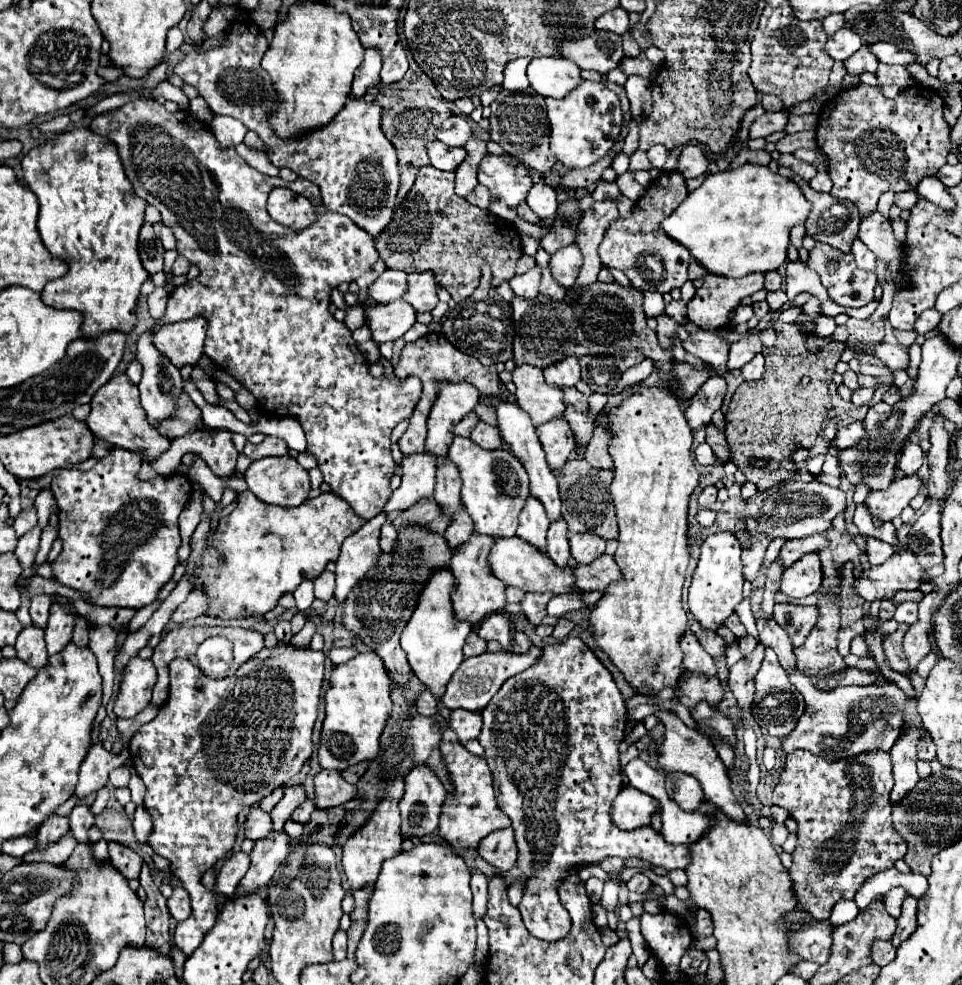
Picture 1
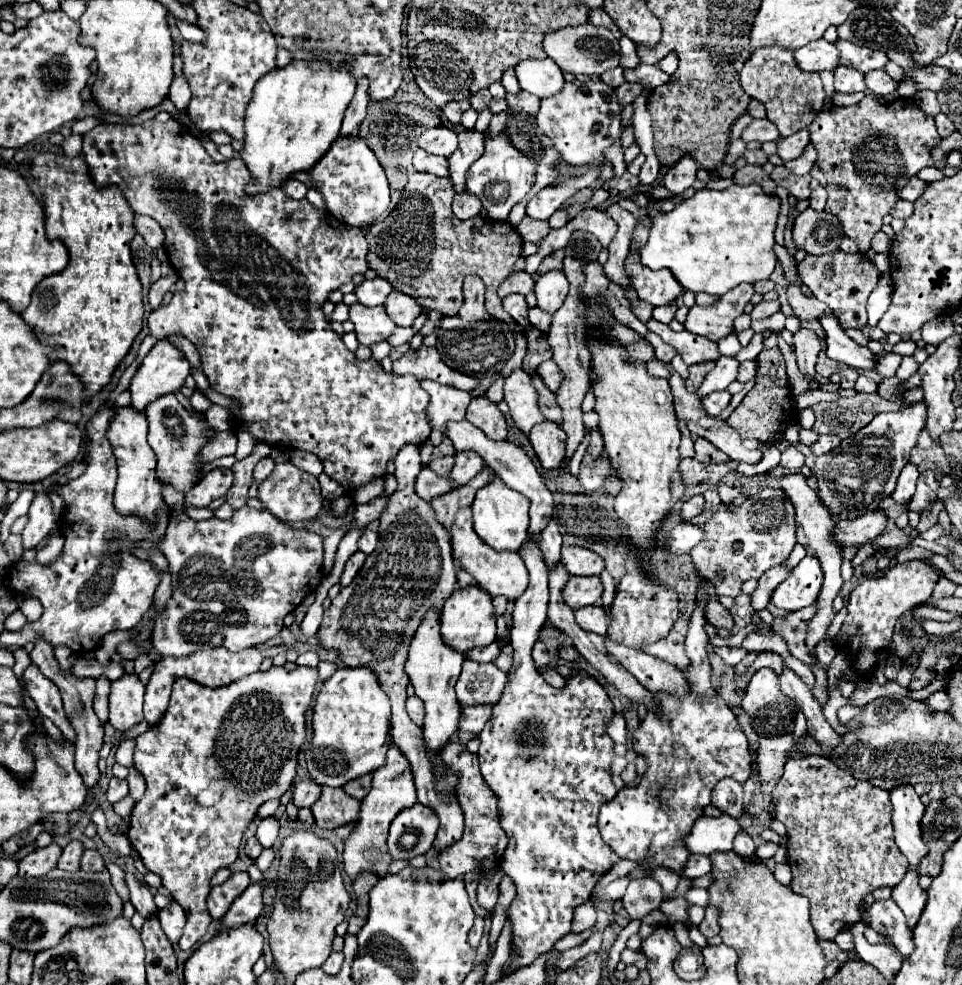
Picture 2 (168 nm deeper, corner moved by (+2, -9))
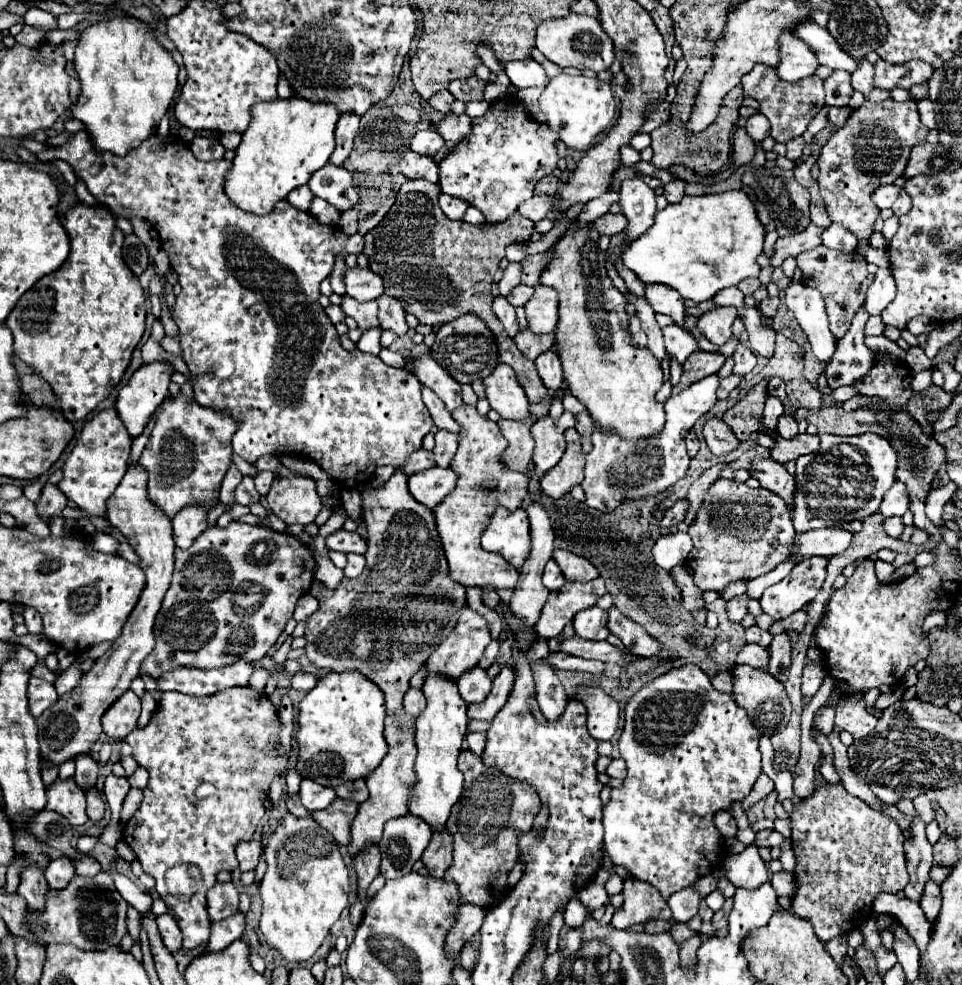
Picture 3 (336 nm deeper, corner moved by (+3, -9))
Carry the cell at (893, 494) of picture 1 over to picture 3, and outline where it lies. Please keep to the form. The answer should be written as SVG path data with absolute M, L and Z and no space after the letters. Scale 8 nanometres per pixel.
M819 528L809 530L795 538L791 554L797 562L811 558L811 556L835 556L845 552L853 542L853 532L845 528Z

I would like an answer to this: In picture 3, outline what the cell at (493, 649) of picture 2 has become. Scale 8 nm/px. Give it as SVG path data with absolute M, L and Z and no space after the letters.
M493 640L493 642L485 648L485 652L483 652L481 660L479 660L479 666L481 666L481 668L489 668L489 666L493 664L495 656L497 656L497 650L499 650L499 642L497 642L497 640Z

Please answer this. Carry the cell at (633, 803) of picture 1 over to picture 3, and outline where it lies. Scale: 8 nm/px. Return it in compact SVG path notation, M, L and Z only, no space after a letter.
M683 664L675 670L669 670L667 674L655 678L653 682L649 682L647 686L643 686L625 706L625 730L619 738L619 752L621 758L627 762L627 778L623 782L623 786L613 788L611 790L611 798L609 802L603 806L603 828L605 828L605 850L611 858L613 864L623 866L625 870L629 870L629 874L637 880L645 880L649 884L653 884L663 898L669 898L673 892L683 890L687 886L691 886L697 878L711 874L713 870L717 870L723 862L723 854L725 854L725 842L721 840L721 834L717 832L717 828L713 826L713 814L717 810L725 810L729 806L729 802L733 800L743 800L759 772L761 772L761 752L759 752L759 730L751 724L749 716L745 714L745 710L741 710L741 706L735 704L735 700L723 692L717 692L711 686L709 676L697 666L697 664Z

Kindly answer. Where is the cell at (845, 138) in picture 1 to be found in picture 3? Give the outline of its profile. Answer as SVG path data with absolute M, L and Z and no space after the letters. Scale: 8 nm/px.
M867 100L861 108L853 110L845 126L829 138L817 158L821 170L817 182L831 222L845 226L859 242L867 242L879 218L879 208L871 200L873 192L903 176L911 148L927 142L929 132L931 130L919 120L915 102L899 104L891 100L873 104Z

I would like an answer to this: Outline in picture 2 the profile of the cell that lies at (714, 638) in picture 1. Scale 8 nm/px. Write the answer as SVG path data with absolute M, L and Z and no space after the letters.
M714 648L714 654L718 654L726 664L736 666L748 654L748 650L744 650L744 648Z

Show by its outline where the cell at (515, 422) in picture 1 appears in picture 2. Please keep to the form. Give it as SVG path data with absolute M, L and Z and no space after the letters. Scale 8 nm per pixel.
M550 520L550 524L540 536L540 550L542 550L542 558L548 570L552 570L560 562L560 548L562 548L562 534L558 532L556 522Z

